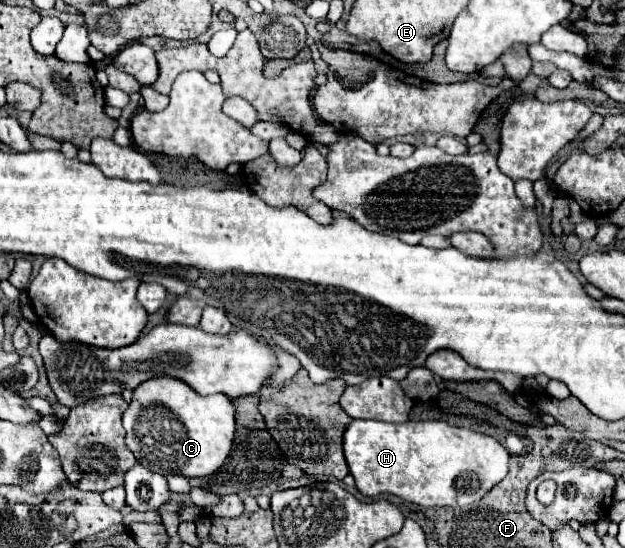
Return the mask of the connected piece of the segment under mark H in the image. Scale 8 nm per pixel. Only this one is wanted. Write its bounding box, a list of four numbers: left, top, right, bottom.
[343,419,507,507]

